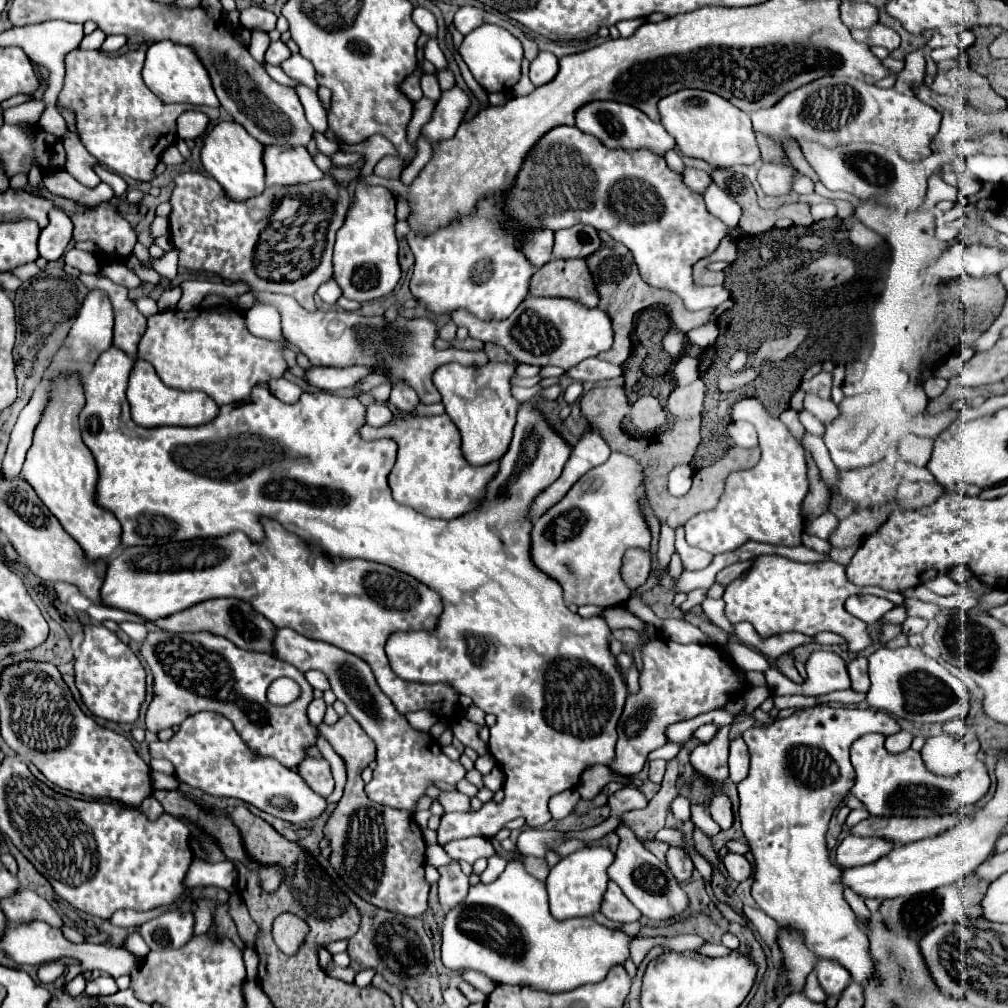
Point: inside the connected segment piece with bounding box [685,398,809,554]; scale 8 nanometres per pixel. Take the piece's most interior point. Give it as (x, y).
(762, 504)

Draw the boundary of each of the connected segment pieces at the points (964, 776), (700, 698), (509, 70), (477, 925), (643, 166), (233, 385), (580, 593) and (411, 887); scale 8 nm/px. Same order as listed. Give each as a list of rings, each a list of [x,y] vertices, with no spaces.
[[[867,734],[853,742],[851,762],[857,772],[853,796],[859,798],[869,814],[873,816],[903,816],[903,818],[933,818],[961,812],[969,816],[971,806],[975,806],[989,790],[987,766],[977,760],[971,768],[955,776],[937,776],[925,764],[919,752],[907,748],[905,752],[891,754],[883,746],[885,736]]]
[[[671,640],[647,642],[647,646],[643,648],[643,672],[639,676],[639,684],[641,684],[639,694],[629,696],[625,702],[625,710],[617,724],[619,740],[615,746],[615,758],[613,758],[613,764],[609,764],[609,768],[621,776],[633,776],[641,772],[647,760],[647,754],[667,742],[665,728],[669,724],[689,720],[703,712],[721,708],[725,702],[733,698],[735,692],[739,692],[739,682],[733,676],[733,664],[723,652],[715,650],[715,646],[709,646],[709,644],[677,644]]]
[[[483,24],[475,28],[471,34],[463,38],[463,44],[459,46],[459,54],[463,62],[469,66],[473,78],[487,92],[505,92],[505,90],[511,90],[519,82],[523,48],[521,48],[521,42],[501,26]]]
[[[509,862],[505,872],[493,884],[477,884],[469,888],[467,898],[447,912],[443,924],[441,960],[449,970],[479,970],[497,984],[521,984],[533,990],[545,990],[559,994],[583,984],[601,982],[609,968],[623,966],[629,960],[629,944],[635,936],[621,930],[609,930],[597,924],[593,918],[575,918],[557,922],[549,914],[545,884],[525,872],[519,862]]]
[[[557,126],[549,130],[525,158],[519,184],[505,202],[505,216],[509,222],[515,222],[515,228],[533,226],[561,230],[579,222],[589,224],[597,232],[607,232],[633,252],[645,284],[671,290],[685,300],[693,298],[703,302],[707,298],[707,302],[721,304],[729,298],[729,292],[723,286],[699,288],[691,278],[693,262],[709,256],[717,248],[721,238],[727,234],[727,226],[707,212],[703,196],[691,192],[683,184],[683,178],[667,168],[665,158],[655,156],[649,150],[609,150],[595,136],[581,132],[577,126]]]
[[[195,308],[189,312],[167,310],[153,314],[139,342],[137,358],[153,364],[157,376],[169,388],[201,390],[223,406],[245,400],[255,384],[265,384],[269,378],[283,376],[287,364],[281,356],[281,348],[279,342],[249,334],[243,316],[237,312],[219,314]]]
[[[613,452],[611,458],[583,474],[571,490],[555,504],[551,506],[543,516],[533,520],[533,530],[531,530],[531,560],[533,564],[549,574],[553,580],[557,580],[565,592],[565,602],[567,604],[595,604],[595,606],[621,606],[629,600],[631,588],[623,582],[621,576],[621,564],[623,564],[623,554],[629,548],[641,548],[647,550],[651,542],[649,528],[641,516],[637,500],[643,496],[643,474],[641,466],[619,452]]]
[[[351,714],[339,718],[331,728],[319,730],[347,764],[347,786],[343,798],[325,824],[325,838],[331,846],[329,862],[333,870],[365,902],[409,918],[421,916],[427,910],[431,888],[425,880],[425,842],[421,828],[409,812],[373,804],[365,796],[361,772],[371,760],[375,760],[375,746]]]

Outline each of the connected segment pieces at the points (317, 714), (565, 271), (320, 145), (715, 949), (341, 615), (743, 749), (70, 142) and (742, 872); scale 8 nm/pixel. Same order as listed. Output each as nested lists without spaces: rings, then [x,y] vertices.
[[[314,699],[307,708],[307,716],[309,716],[309,722],[319,726],[321,720],[323,720],[323,714],[325,714],[327,705],[322,699]]]
[[[551,260],[541,266],[529,282],[529,296],[569,298],[595,308],[599,296],[595,292],[585,260]]]
[[[313,132],[313,140],[315,140],[317,149],[323,154],[330,156],[339,150],[339,145],[336,142],[331,140],[327,140],[323,134],[319,134],[319,132]]]
[[[705,943],[700,947],[698,950],[696,950],[697,953],[704,955],[704,956],[710,956],[710,957],[720,957],[720,956],[726,956],[731,952],[727,947],[723,946],[722,944],[711,944],[711,943]]]
[[[265,520],[263,526],[267,538],[259,544],[251,542],[241,532],[233,532],[231,536],[223,538],[209,538],[209,540],[199,538],[187,542],[169,542],[163,546],[123,548],[119,556],[107,562],[101,586],[101,604],[109,608],[135,612],[139,616],[145,616],[147,620],[159,620],[163,616],[171,616],[209,598],[233,596],[249,602],[259,614],[267,616],[267,620],[271,620],[279,628],[291,628],[307,638],[329,642],[365,660],[371,666],[379,688],[391,698],[391,702],[401,714],[409,710],[433,710],[443,700],[449,700],[451,706],[459,706],[459,692],[451,684],[417,684],[397,678],[383,650],[387,638],[393,632],[433,630],[437,626],[439,616],[443,612],[443,600],[437,592],[415,580],[413,576],[403,574],[385,564],[369,560],[341,560],[341,558],[333,560],[309,548],[299,536],[287,532],[275,520]]]
[[[735,738],[729,748],[729,778],[739,784],[749,772],[749,750],[743,738]]]
[[[67,132],[62,138],[62,142],[67,154],[67,171],[73,178],[77,178],[77,182],[81,182],[87,188],[95,188],[101,180],[99,176],[91,170],[93,164],[97,164],[97,160],[83,148],[78,134]]]
[[[729,852],[723,856],[723,866],[735,882],[741,882],[751,874],[751,864],[747,862],[747,858],[741,854],[735,854],[735,852]]]

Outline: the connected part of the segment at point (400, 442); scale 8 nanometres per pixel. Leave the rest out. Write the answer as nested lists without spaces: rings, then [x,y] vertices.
[[[399,410],[389,424],[373,428],[361,426],[359,436],[363,440],[391,438],[397,442],[397,462],[389,474],[389,486],[393,498],[399,504],[411,506],[429,518],[457,518],[479,504],[487,482],[495,476],[499,462],[487,466],[469,466],[461,454],[461,438],[457,426],[447,414],[443,416],[415,416]]]

